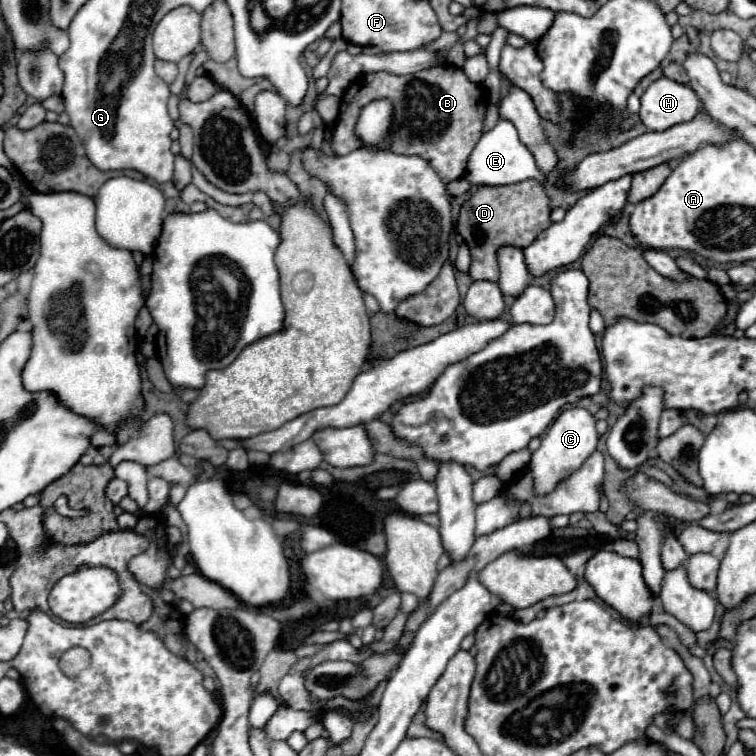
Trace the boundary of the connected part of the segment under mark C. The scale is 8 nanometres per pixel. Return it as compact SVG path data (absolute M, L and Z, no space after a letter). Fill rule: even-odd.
M579 406L567 408L559 414L559 418L551 424L547 434L541 440L539 450L531 456L529 468L533 472L533 482L535 482L535 492L537 494L549 494L559 480L575 472L591 452L597 450L597 440L599 434L595 430L595 416Z

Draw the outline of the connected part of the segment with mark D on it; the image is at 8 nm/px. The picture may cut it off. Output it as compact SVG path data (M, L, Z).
M523 180L507 186L477 186L469 192L469 198L461 204L457 218L457 232L469 246L471 280L499 280L499 264L497 252L503 246L523 248L529 246L539 232L543 232L551 220L551 204L549 196L541 182Z

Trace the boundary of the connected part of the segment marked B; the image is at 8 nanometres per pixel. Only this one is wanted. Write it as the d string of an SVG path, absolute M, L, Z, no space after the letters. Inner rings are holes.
M449 64L407 76L397 76L391 72L365 74L363 78L357 78L341 98L341 112L333 124L331 140L331 148L337 156L361 148L361 142L355 138L353 128L359 118L361 106L375 98L393 98L395 102L395 124L391 132L391 150L395 154L421 156L431 164L431 168L439 174L445 184L463 178L469 154L483 134L483 118L489 104L487 92L481 86L469 82L461 68Z

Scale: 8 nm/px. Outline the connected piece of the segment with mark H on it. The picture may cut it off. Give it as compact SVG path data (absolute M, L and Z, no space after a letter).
M661 76L643 92L639 118L647 130L663 132L675 124L689 122L699 112L699 104L701 100L689 86Z

